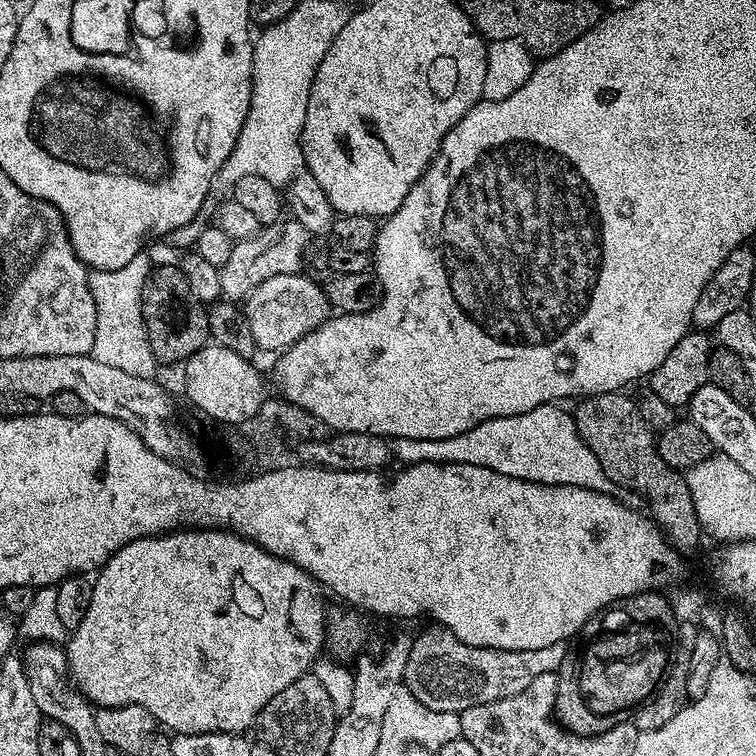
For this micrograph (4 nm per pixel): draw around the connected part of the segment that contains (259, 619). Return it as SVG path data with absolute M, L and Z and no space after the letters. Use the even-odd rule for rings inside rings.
M186 528L174 532L165 532L162 536L138 538L122 550L118 550L104 563L104 567L95 573L92 580L92 601L86 618L71 629L66 640L68 670L72 674L72 683L96 708L117 708L118 706L146 706L154 714L157 725L173 728L176 734L206 734L207 732L247 733L260 716L260 711L274 698L274 694L286 690L290 682L309 675L326 644L326 611L324 612L325 589L306 570L294 566L294 562L278 558L262 550L244 536L238 536L227 530L201 530Z

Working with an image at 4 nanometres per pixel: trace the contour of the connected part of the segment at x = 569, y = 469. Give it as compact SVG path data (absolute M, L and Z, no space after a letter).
M559 403L543 404L526 414L499 416L490 418L454 438L441 440L398 440L390 444L393 457L401 465L407 466L418 462L435 464L453 464L470 462L474 466L487 466L497 469L510 478L522 478L539 484L569 484L587 482L594 475L592 452L576 429L576 422L571 411L568 412Z

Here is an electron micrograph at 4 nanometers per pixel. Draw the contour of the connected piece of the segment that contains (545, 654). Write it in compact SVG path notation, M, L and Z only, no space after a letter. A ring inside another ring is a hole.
M428 626L420 637L412 640L412 649L408 655L408 661L404 667L403 687L414 694L422 706L430 710L442 710L443 712L461 712L470 706L478 706L486 702L498 702L502 698L510 698L526 686L538 674L550 674L556 672L564 655L568 653L569 645L565 642L554 642L554 646L541 646L538 650L498 650L497 648L479 648L478 646L466 646L450 630L439 626Z

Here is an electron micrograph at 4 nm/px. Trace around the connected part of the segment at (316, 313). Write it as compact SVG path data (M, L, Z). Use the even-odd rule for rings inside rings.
M278 274L278 278L266 278L266 282L243 301L242 311L261 353L279 354L329 319L330 305L323 287L319 283L316 285L311 275L304 275Z

